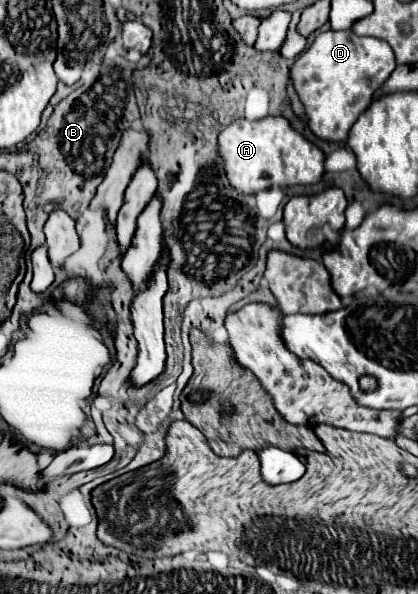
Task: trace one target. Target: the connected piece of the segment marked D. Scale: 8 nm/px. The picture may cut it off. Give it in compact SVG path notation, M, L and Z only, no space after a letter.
M353 30L319 32L313 44L291 66L291 82L299 100L305 106L305 114L309 118L309 128L313 130L313 134L325 140L345 140L353 122L371 104L373 94L385 84L385 80L391 76L395 66L397 64L395 64L393 48L381 38L357 36L353 34Z

